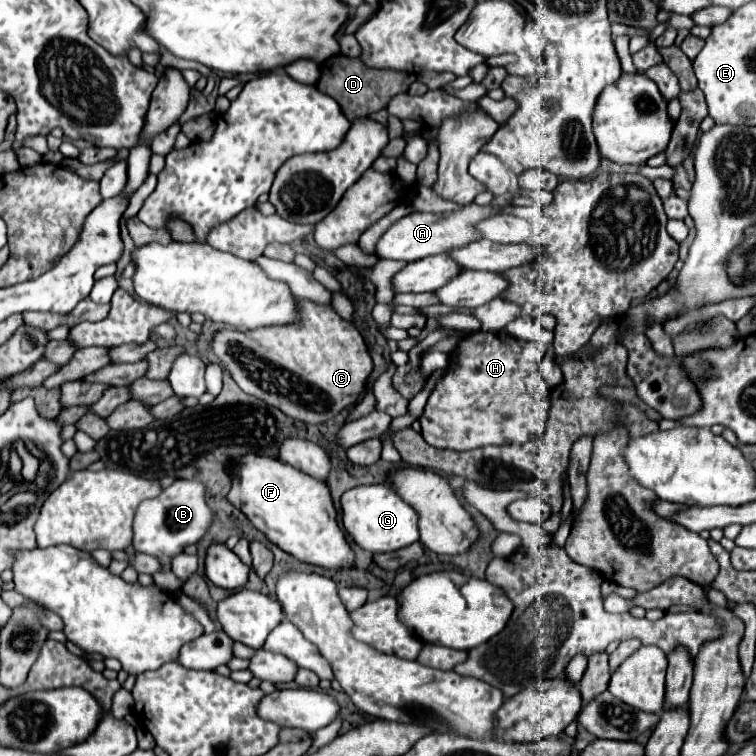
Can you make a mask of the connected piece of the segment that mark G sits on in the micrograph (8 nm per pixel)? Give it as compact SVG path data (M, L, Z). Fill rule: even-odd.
M360 485L342 495L342 523L350 537L366 551L388 553L418 541L418 511L414 511L390 485Z

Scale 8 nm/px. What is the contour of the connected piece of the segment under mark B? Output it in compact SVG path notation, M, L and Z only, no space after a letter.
M176 479L158 497L144 501L134 519L134 547L140 553L156 555L166 569L170 569L170 559L186 545L198 543L214 521L214 511L206 505L206 487L200 481Z

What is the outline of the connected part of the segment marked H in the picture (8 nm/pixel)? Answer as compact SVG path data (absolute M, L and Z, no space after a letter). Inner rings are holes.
M472 331L450 353L448 373L432 391L420 415L422 437L428 445L466 451L486 445L526 443L544 433L550 387L540 375L528 343L500 333L504 331Z

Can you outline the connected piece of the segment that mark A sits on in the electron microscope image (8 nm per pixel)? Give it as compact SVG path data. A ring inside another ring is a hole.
M470 203L458 211L452 213L410 213L402 219L398 219L390 229L378 239L376 243L376 257L378 259L396 259L396 261L416 261L428 255L438 255L442 251L448 251L452 247L464 247L478 239L478 233L474 225L482 221L484 217L490 217L496 213L492 207L480 207L476 203Z

